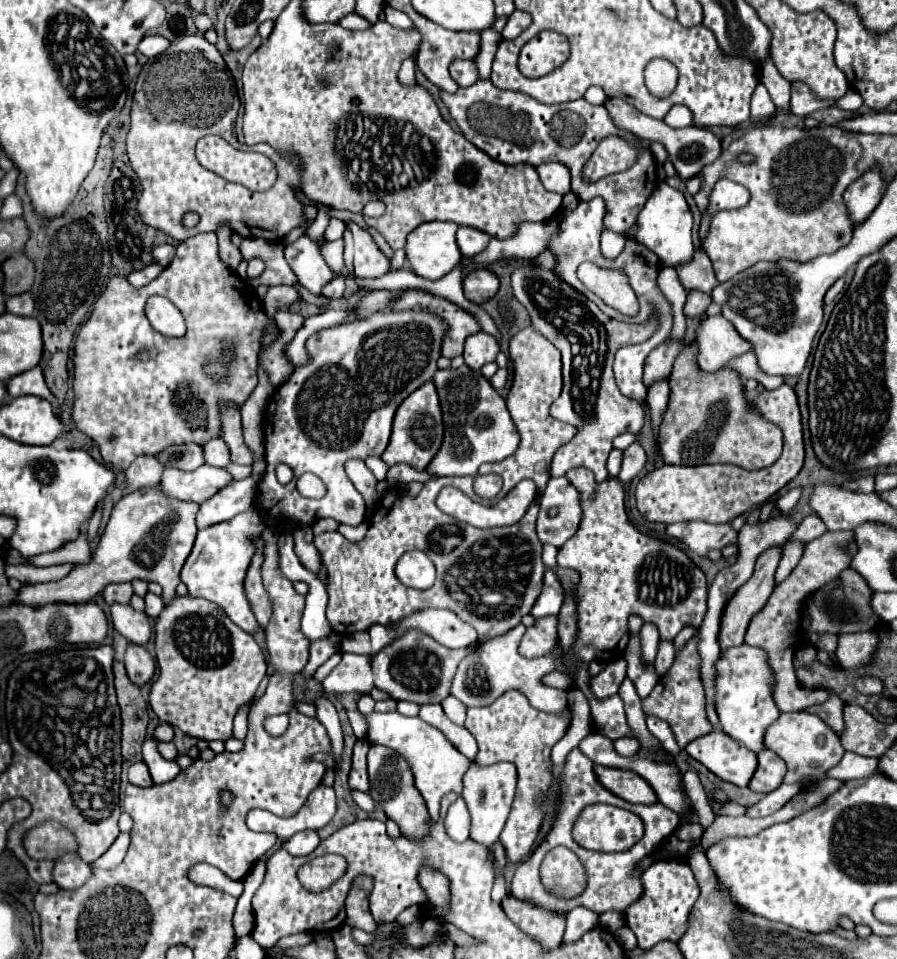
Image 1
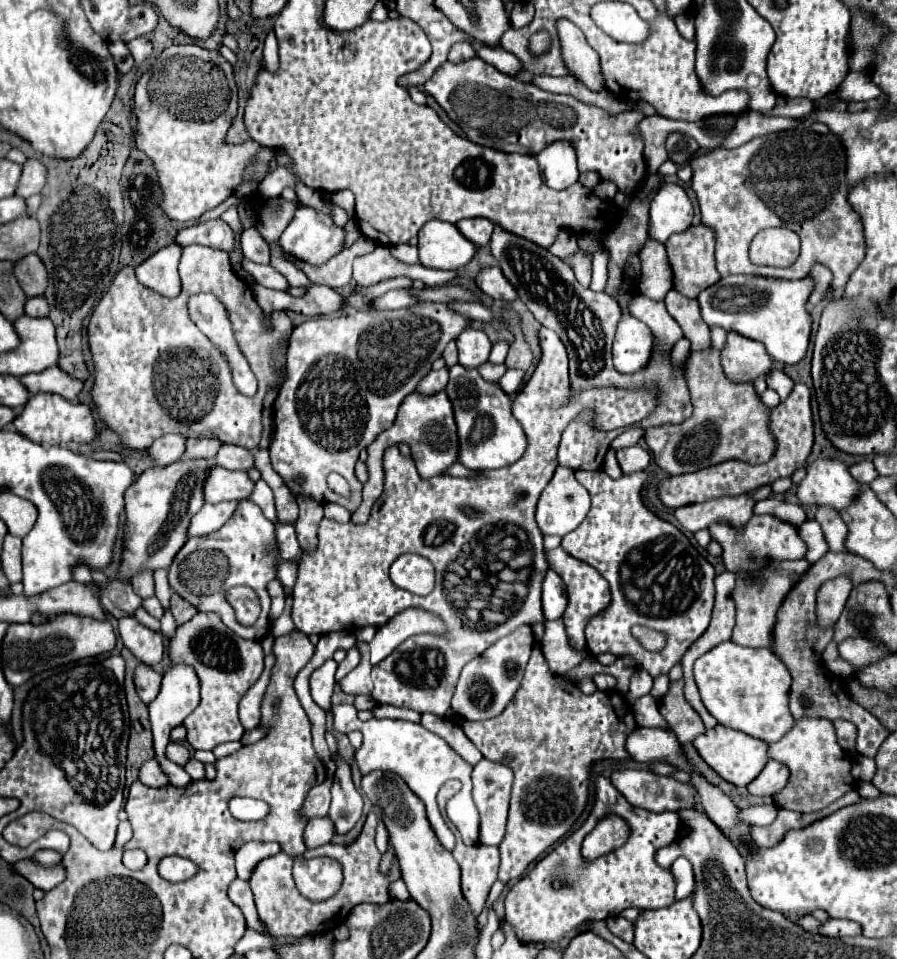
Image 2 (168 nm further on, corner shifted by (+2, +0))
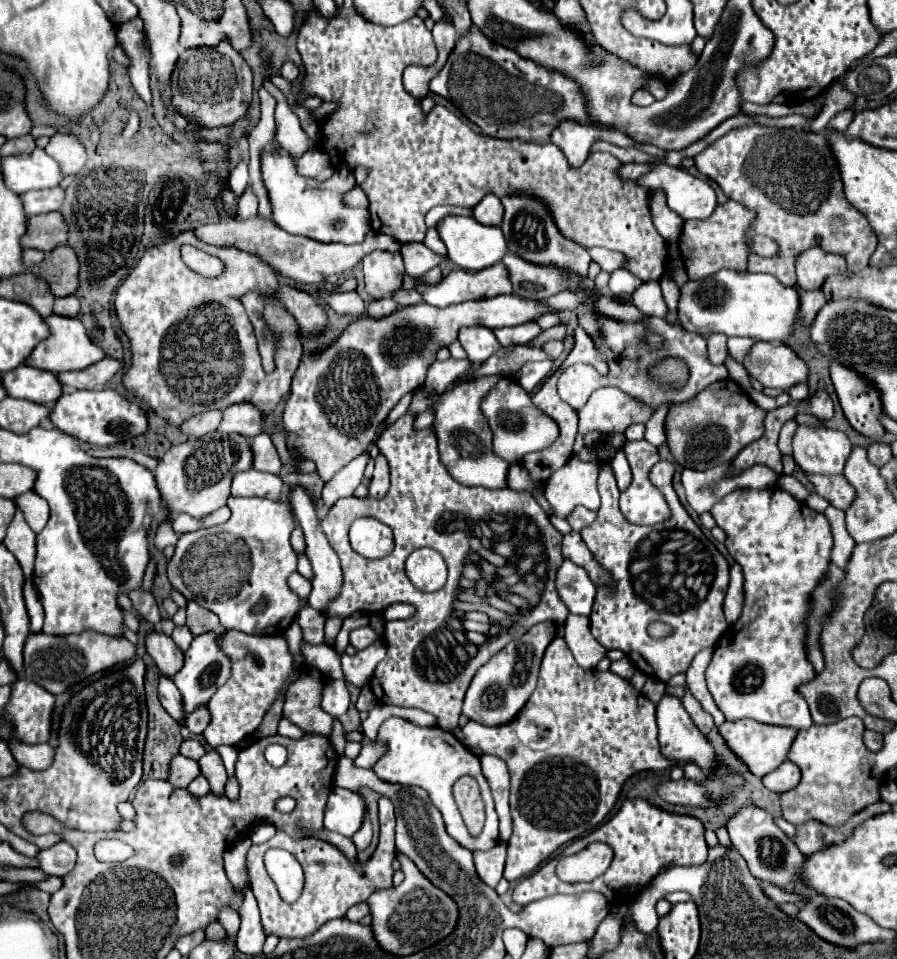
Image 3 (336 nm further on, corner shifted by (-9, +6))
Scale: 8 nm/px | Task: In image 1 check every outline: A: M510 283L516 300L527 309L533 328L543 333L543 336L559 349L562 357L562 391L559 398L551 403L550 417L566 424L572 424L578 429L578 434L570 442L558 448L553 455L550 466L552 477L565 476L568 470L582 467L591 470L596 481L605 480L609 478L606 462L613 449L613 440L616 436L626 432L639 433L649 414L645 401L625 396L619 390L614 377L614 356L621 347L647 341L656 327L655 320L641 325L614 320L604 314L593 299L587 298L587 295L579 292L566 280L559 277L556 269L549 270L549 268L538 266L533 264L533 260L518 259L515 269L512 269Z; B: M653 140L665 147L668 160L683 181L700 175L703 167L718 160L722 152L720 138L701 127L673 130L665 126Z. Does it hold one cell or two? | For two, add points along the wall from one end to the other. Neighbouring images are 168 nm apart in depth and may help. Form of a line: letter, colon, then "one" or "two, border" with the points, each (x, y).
A: one
B: one

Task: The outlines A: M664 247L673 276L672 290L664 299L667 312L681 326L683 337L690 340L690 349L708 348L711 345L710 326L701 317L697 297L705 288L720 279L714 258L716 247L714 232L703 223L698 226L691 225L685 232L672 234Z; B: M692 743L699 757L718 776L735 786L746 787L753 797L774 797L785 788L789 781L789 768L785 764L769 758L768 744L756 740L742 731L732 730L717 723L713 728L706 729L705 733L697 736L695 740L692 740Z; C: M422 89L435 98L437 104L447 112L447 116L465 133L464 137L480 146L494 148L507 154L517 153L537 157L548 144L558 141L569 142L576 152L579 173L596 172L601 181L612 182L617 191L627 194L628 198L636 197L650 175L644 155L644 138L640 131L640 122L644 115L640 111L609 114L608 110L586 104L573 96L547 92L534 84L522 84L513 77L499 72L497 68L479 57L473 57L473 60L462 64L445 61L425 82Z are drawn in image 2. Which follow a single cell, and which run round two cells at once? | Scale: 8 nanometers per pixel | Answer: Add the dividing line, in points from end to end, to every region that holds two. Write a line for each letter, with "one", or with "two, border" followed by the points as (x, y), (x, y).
A: two, border (672, 289), (676, 289), (689, 298), (696, 299)
B: two, border (770, 759), (758, 773), (745, 786)
C: one

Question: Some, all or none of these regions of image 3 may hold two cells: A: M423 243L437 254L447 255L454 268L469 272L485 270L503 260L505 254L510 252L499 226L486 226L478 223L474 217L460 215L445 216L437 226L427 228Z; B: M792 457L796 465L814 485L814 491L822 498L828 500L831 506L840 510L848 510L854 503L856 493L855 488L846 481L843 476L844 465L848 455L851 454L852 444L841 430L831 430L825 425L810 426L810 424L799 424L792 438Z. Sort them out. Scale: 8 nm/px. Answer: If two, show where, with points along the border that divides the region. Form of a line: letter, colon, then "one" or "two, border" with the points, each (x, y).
A: two, border (437, 226), (439, 238), (444, 244), (447, 254)
B: two, border (805, 473), (824, 474), (842, 475)

